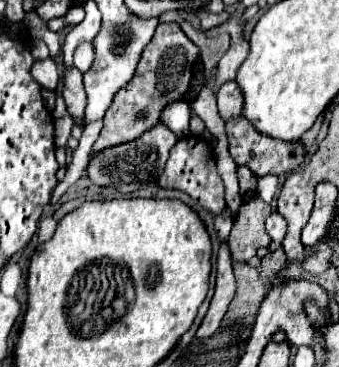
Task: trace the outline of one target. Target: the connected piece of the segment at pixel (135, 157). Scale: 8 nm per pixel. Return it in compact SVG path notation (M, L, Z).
M163 123L147 129L141 137L127 141L127 143L119 143L115 147L107 147L99 153L95 153L85 169L87 177L95 183L95 185L103 185L103 187L115 187L121 193L131 193L137 189L143 189L151 183L155 183L159 179L159 175L165 169L165 159L169 157L171 147L177 143L177 137L171 135L171 131L167 127L163 127Z

